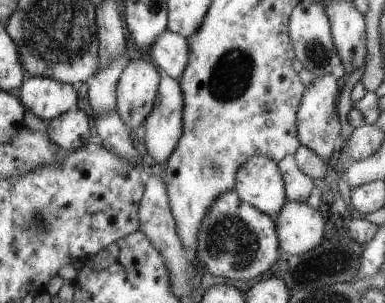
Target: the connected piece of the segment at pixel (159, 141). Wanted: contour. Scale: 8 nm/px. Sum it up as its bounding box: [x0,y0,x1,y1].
[144,70,183,166]

